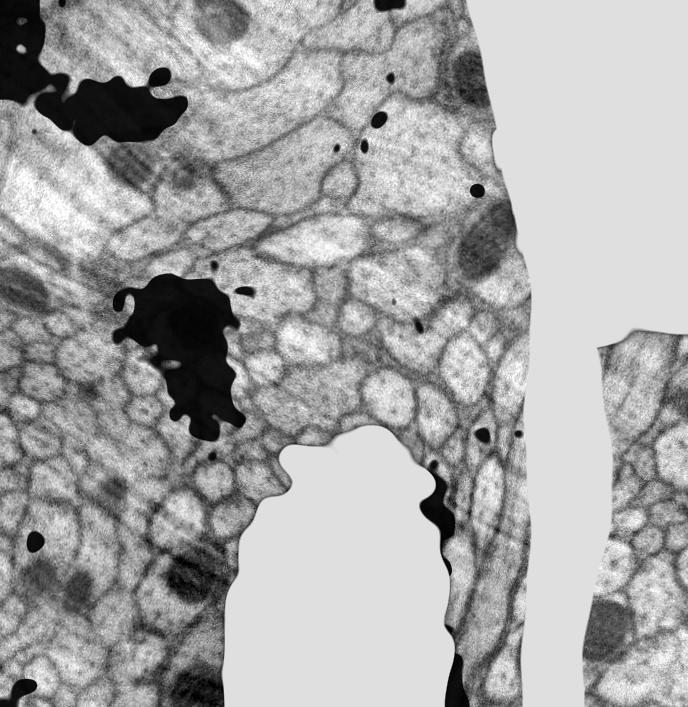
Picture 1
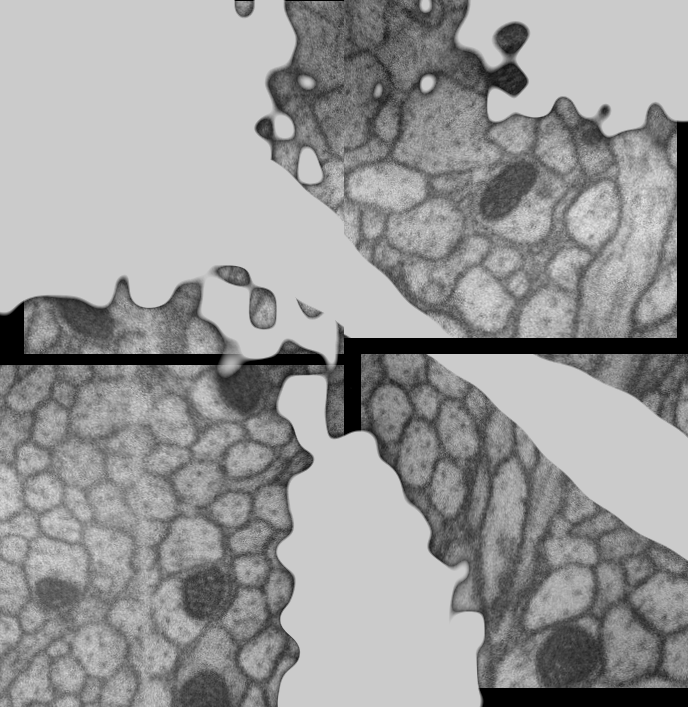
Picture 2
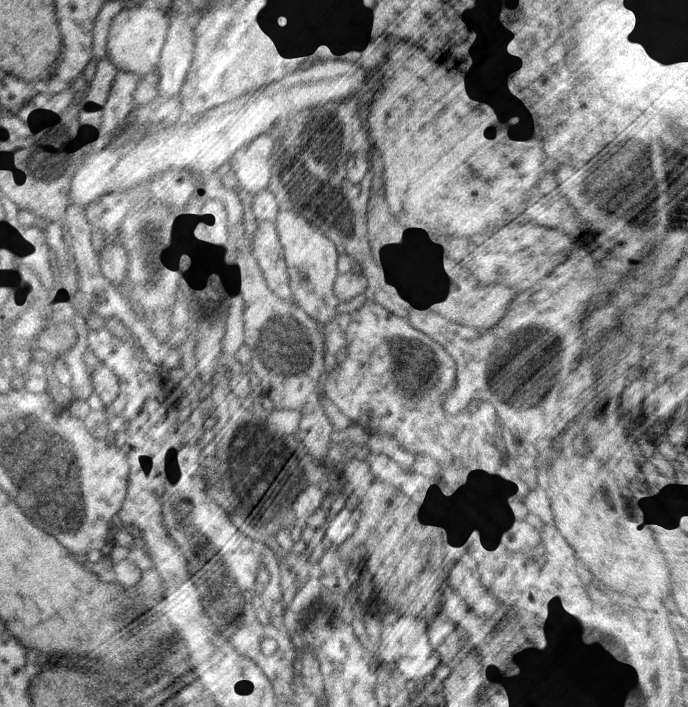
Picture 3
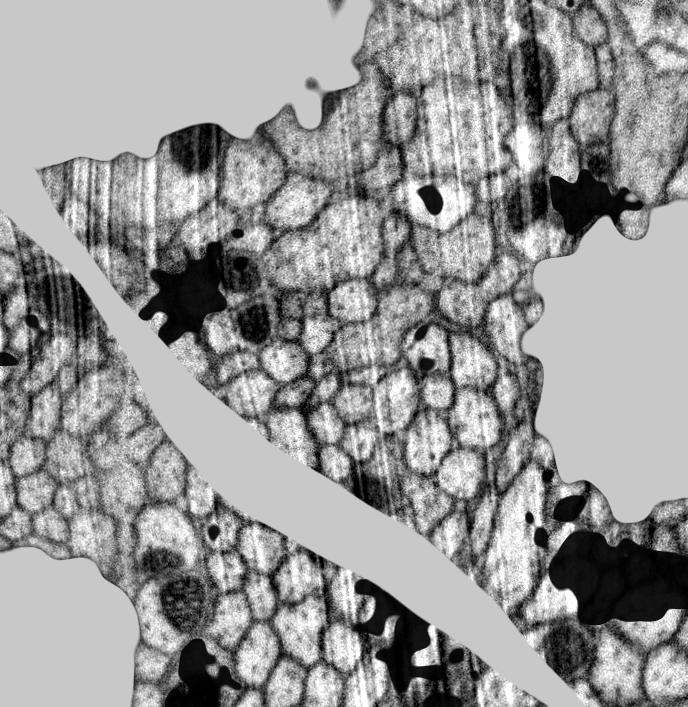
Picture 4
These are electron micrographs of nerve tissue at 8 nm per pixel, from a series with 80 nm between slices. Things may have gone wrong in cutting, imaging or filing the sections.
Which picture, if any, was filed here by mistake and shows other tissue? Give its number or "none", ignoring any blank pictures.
3

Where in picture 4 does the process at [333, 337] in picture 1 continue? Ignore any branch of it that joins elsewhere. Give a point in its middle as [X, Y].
[354, 301]

